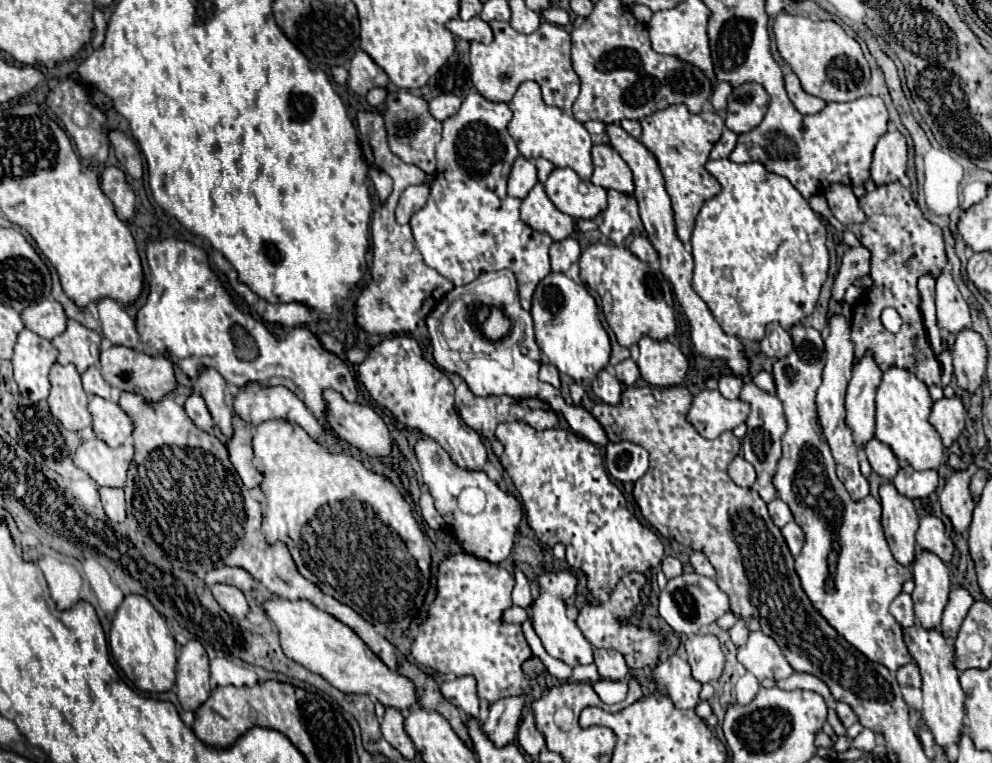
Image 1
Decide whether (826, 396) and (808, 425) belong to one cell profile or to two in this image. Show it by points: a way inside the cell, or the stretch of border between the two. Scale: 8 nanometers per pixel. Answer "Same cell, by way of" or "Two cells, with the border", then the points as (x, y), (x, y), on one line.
Two cells, with the border (825, 336), (824, 341), (827, 353), (822, 372), (822, 383), (816, 392), (817, 415), (823, 435), (834, 457), (836, 474), (850, 493)

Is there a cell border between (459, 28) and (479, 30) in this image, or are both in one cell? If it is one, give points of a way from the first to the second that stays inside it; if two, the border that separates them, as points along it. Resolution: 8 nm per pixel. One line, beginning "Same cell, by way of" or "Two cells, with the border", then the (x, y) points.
Same cell, by way of (471, 29)

